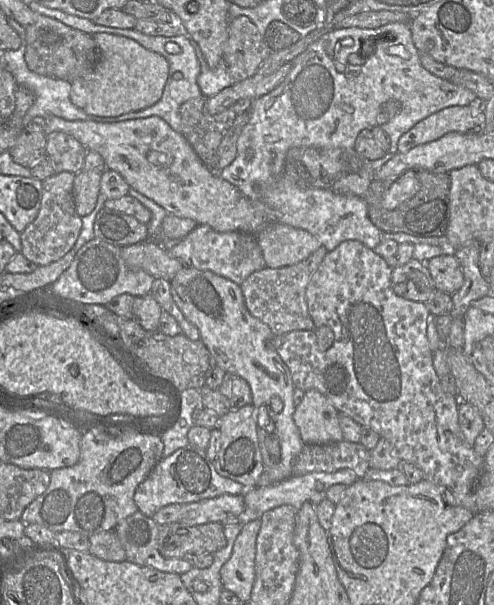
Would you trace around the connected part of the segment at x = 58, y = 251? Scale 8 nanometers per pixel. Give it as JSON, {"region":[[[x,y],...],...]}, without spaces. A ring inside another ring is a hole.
{"region":[[[60,172],[42,181],[41,206],[36,219],[21,233],[21,253],[38,266],[48,265],[62,258],[75,244],[82,227],[82,217],[75,209],[73,182],[75,173]]]}

